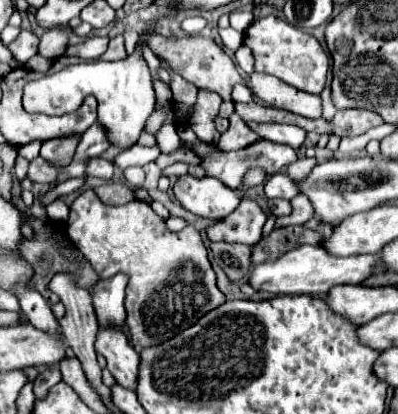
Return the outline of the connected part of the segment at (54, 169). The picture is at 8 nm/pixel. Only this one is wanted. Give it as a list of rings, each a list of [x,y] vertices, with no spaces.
[[[37,157],[31,161],[29,165],[29,173],[27,179],[33,183],[43,183],[43,185],[51,185],[57,181],[59,173],[63,173],[65,167],[61,165],[51,165],[51,161],[43,161],[43,157]]]

